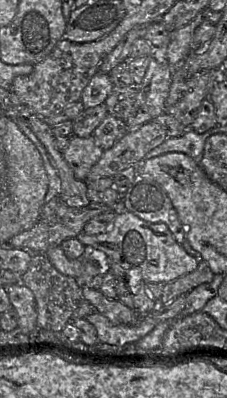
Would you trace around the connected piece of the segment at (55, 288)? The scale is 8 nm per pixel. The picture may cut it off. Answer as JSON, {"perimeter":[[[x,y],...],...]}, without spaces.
{"perimeter":[[[31,254],[29,267],[21,277],[21,283],[29,288],[34,295],[39,329],[61,332],[82,301],[79,282],[75,278],[57,271],[45,254]]]}

